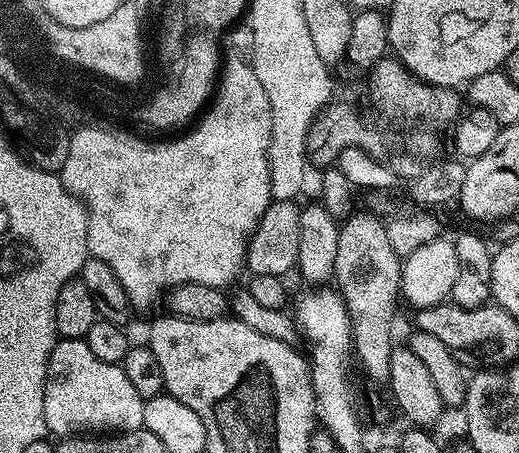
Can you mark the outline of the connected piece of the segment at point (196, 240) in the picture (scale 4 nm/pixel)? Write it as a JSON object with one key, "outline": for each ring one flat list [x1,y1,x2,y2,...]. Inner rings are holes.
{"outline":[[226,55,221,65,221,76,217,81,217,92,214,94,209,108,198,118,198,121,199,126,192,133,187,133,184,137,177,138,176,141,142,141,141,138,134,137,131,133,118,133,115,129,79,129,76,133,70,134,69,156,65,158,61,170,63,188,68,194,74,196,87,211,88,254,101,259,101,263,105,263,113,271,118,288,121,290,122,296,127,298,132,310,149,308,163,292,164,296,176,285,201,283,214,289,227,287,227,284,239,272,244,272,247,243,259,225,261,215,265,215,267,206,273,200,271,180,269,179,271,168,267,158,271,142,271,128,273,127,269,95,265,95,265,87,261,87,261,79,257,79,255,66,248,58,241,55]]}

